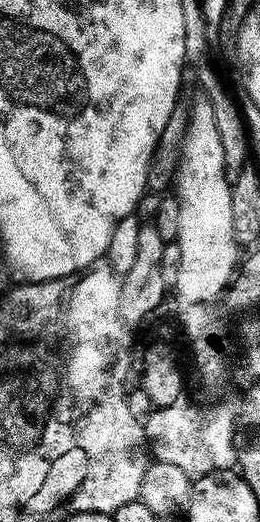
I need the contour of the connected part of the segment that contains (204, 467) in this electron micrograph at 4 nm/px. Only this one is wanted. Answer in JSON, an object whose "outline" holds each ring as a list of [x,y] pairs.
{"outline":[[[229,395],[209,407],[181,402],[173,406],[154,408],[143,421],[148,452],[161,461],[172,462],[184,470],[193,481],[218,470],[234,470],[239,452],[235,447],[237,417],[242,412],[242,398]]]}

